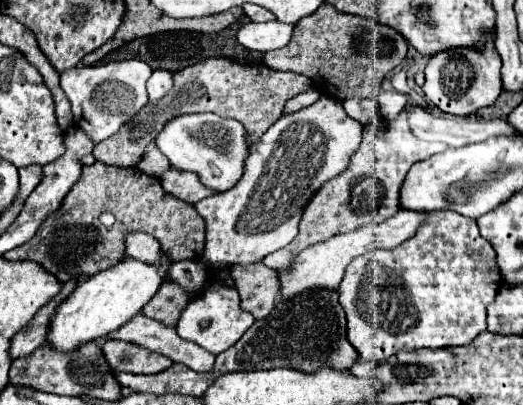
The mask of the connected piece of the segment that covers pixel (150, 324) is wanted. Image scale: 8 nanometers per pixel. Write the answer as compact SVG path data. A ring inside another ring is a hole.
M138 313L134 319L130 319L130 323L114 331L110 339L122 339L146 347L154 353L162 353L170 357L174 363L184 363L186 367L202 375L212 375L214 369L215 355L204 351L200 345L192 341L180 339L174 327L166 327L154 319L148 319L142 313Z

